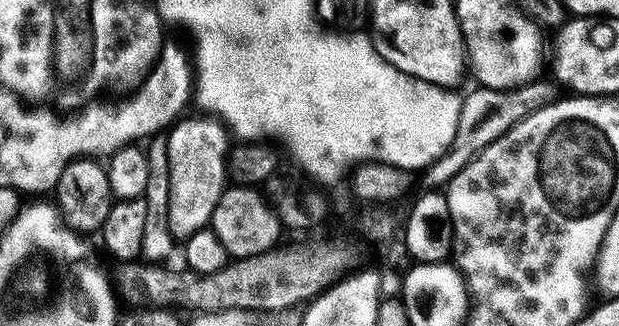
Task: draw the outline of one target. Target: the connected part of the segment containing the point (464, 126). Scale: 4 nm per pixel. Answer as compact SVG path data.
M538 78L533 82L520 84L516 88L474 86L470 93L465 93L460 106L460 122L456 122L456 134L445 154L433 160L421 173L423 184L421 187L426 190L438 190L449 185L450 179L460 174L460 170L469 160L473 160L492 142L496 142L496 138L500 138L509 128L516 126L524 118L553 104L556 99L555 85L547 80Z

